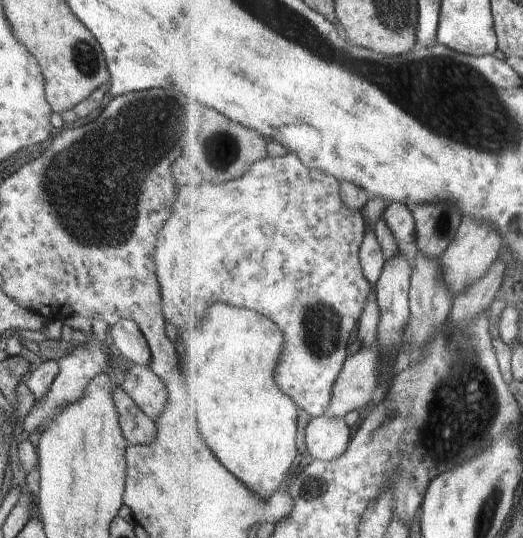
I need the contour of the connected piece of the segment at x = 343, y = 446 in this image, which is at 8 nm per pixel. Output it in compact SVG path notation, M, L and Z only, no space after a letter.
M311 418L305 428L309 453L315 458L333 462L347 453L352 443L352 429L345 418Z

